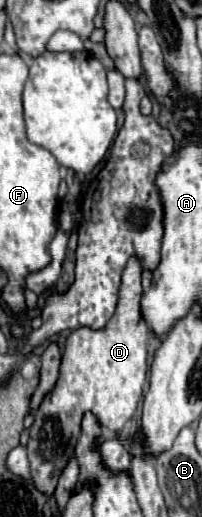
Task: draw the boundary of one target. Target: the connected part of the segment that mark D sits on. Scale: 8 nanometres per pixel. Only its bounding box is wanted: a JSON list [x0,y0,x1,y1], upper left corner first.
[29,255,149,495]

